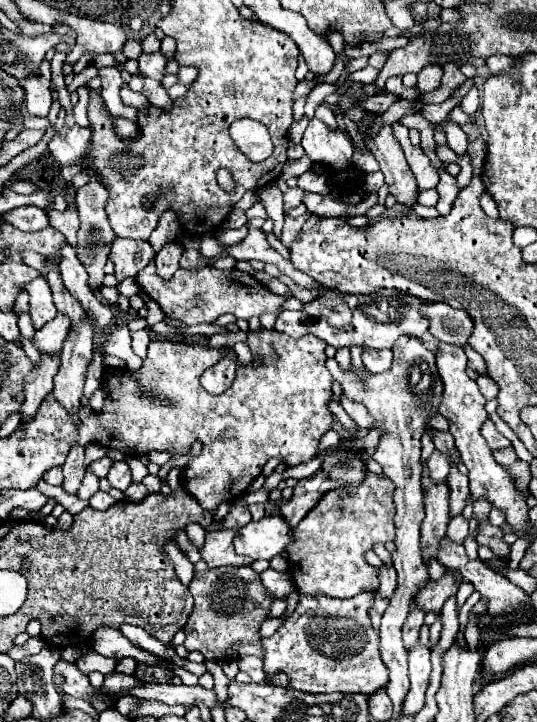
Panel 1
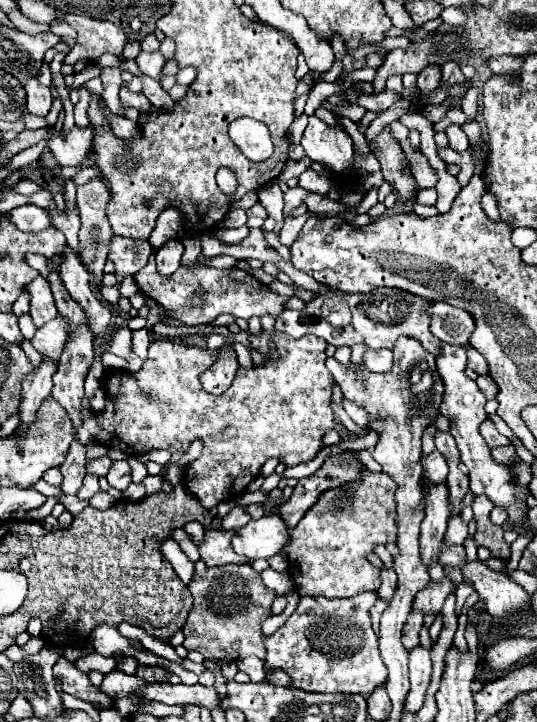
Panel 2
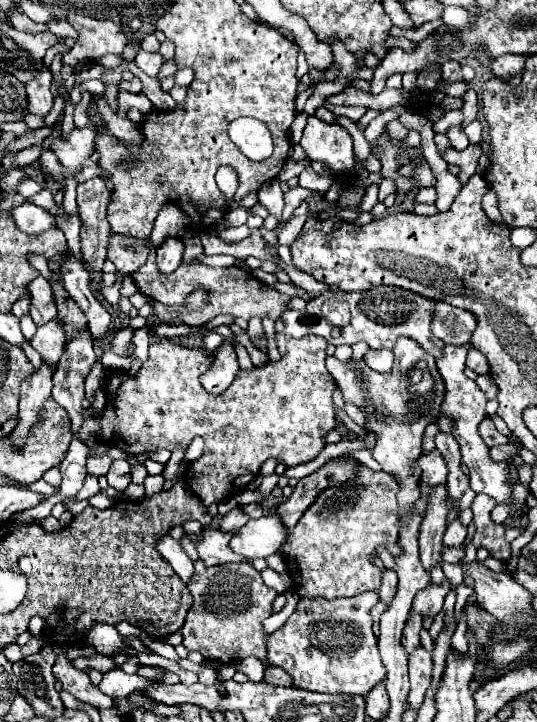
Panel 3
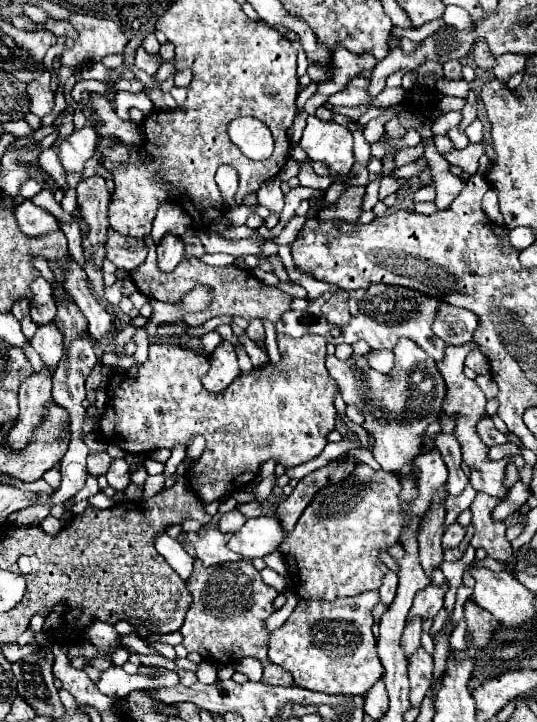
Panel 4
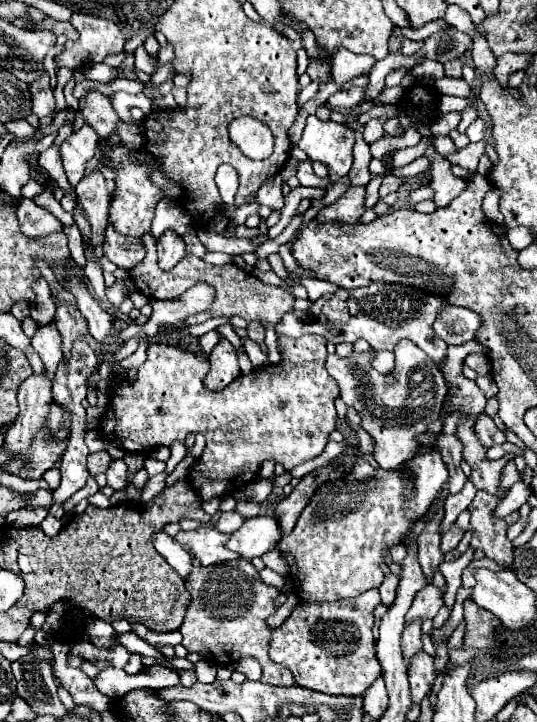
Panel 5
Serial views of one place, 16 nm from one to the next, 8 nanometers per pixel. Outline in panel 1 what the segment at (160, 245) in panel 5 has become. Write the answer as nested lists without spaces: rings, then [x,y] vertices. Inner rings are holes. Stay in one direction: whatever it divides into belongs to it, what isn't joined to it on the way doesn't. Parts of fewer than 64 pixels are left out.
[[[168,242],[158,254],[156,254],[156,272],[168,280],[168,276],[172,276],[178,268],[180,268],[180,256],[182,256],[184,248],[180,242]]]

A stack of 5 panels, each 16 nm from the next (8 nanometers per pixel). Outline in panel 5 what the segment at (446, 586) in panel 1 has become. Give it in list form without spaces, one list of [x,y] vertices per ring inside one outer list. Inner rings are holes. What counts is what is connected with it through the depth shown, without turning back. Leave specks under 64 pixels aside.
[[[428,584],[420,592],[416,592],[414,602],[412,602],[412,606],[410,606],[408,614],[406,614],[404,626],[412,624],[414,620],[420,620],[420,622],[432,620],[438,614],[440,606],[442,606],[442,594],[444,594],[444,590],[438,590],[432,584]]]

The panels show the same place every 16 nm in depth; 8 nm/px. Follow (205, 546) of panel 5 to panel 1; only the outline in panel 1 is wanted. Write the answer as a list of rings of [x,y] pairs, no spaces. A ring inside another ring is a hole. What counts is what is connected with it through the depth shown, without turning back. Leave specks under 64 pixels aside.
[[[208,530],[204,546],[200,548],[202,560],[210,568],[228,566],[228,564],[252,564],[248,556],[238,556],[232,548],[232,538],[236,536],[236,530]]]

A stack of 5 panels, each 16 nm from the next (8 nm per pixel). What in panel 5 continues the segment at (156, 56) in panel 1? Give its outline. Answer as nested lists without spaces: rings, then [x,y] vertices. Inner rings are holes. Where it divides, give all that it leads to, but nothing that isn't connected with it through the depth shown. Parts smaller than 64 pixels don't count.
[[[144,46],[136,48],[134,58],[136,58],[136,68],[138,68],[138,70],[142,70],[142,72],[146,72],[146,74],[152,74],[152,72],[154,72],[154,58],[146,54]]]

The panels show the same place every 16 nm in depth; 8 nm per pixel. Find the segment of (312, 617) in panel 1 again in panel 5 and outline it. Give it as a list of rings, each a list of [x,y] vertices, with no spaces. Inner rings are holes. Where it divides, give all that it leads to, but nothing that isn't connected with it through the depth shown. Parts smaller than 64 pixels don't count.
[[[376,588],[362,592],[352,600],[328,604],[300,602],[290,618],[272,632],[270,658],[286,666],[294,674],[298,686],[334,696],[362,696],[380,674],[372,636],[372,612],[378,604],[380,596]]]

